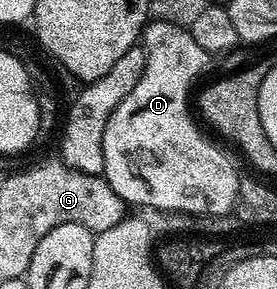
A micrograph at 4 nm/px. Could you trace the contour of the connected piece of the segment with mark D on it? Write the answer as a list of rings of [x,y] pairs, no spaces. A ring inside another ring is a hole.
[[[159,19],[151,20],[146,28],[142,30],[140,44],[146,51],[144,75],[140,75],[140,83],[136,83],[136,87],[132,87],[132,91],[128,91],[128,95],[124,95],[120,107],[116,107],[116,111],[112,111],[112,115],[108,119],[108,127],[104,127],[104,167],[102,168],[102,173],[106,178],[106,182],[112,187],[112,191],[116,191],[116,195],[120,195],[120,199],[125,201],[127,206],[130,207],[136,205],[135,207],[158,208],[170,212],[186,213],[189,215],[206,214],[208,216],[224,215],[231,212],[237,203],[240,173],[234,170],[234,165],[230,162],[229,155],[224,150],[217,149],[198,130],[199,122],[197,120],[194,122],[190,118],[190,109],[192,113],[192,90],[195,88],[194,80],[201,75],[202,68],[205,67],[206,61],[208,61],[208,55],[204,51],[204,47],[200,47],[200,43],[196,43],[196,39],[192,39],[189,28],[180,26],[176,22]],[[202,173],[206,173],[206,181],[182,181],[182,177],[202,177]]]

